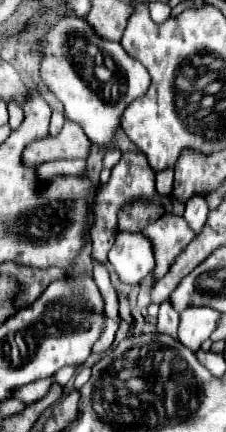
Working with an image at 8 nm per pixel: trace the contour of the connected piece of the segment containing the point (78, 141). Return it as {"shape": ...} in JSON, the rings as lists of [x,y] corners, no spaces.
{"shape":[[[68,121],[64,123],[62,131],[56,137],[44,137],[32,141],[22,151],[24,165],[40,165],[44,161],[54,159],[86,159],[90,151],[90,141],[86,139],[82,127],[78,123]]]}

